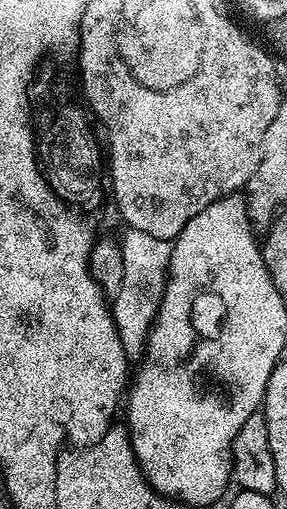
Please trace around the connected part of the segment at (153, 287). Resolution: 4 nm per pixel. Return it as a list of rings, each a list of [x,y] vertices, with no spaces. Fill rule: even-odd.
[[[128,229],[125,234],[125,237],[119,238],[120,250],[122,251],[122,291],[118,291],[118,295],[111,298],[110,308],[114,323],[118,327],[118,339],[122,339],[122,347],[126,351],[126,355],[129,359],[136,359],[145,352],[148,344],[148,332],[152,329],[152,324],[164,298],[173,242],[157,239],[155,235],[146,235],[146,231],[138,231],[137,229]]]

